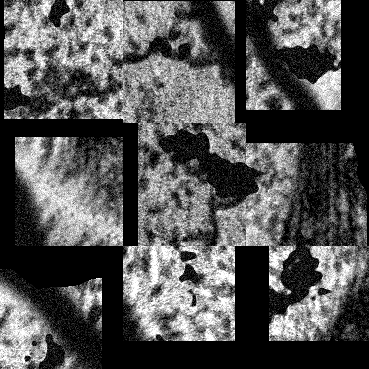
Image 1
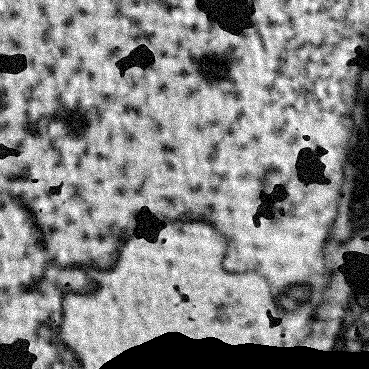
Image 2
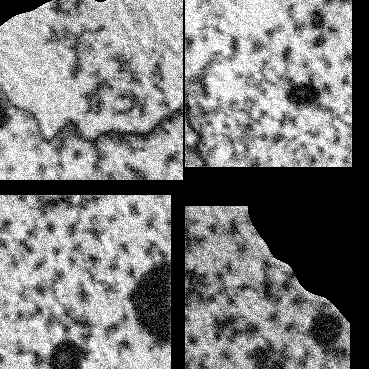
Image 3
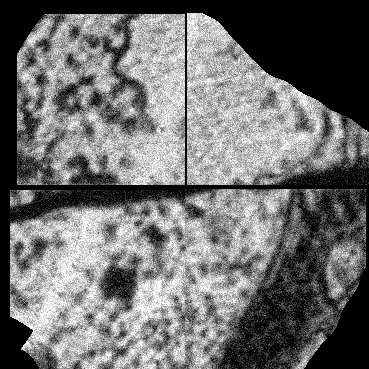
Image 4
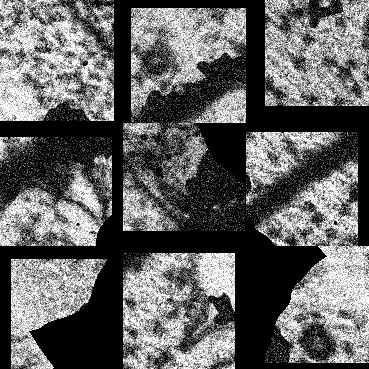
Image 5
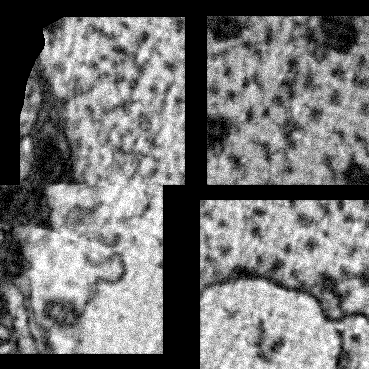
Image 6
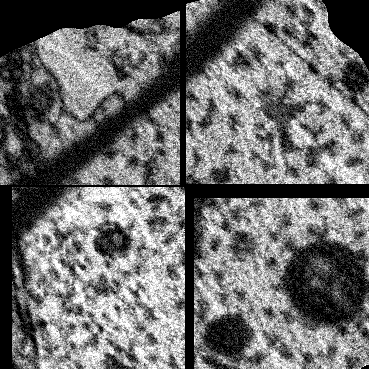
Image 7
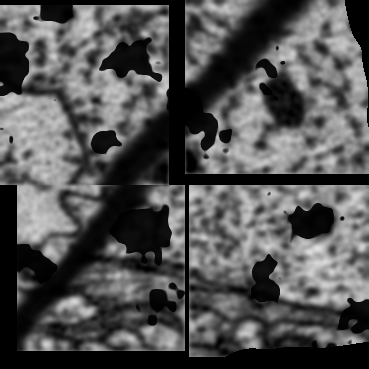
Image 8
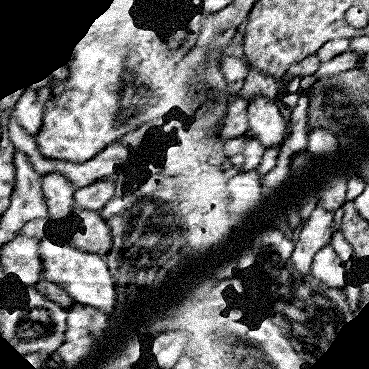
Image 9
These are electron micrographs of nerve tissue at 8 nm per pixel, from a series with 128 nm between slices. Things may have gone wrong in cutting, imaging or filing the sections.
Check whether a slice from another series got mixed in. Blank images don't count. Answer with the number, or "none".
9

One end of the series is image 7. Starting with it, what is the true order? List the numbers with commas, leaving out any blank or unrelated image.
7, 8, 3, 1, 4, 6, 2, 5

